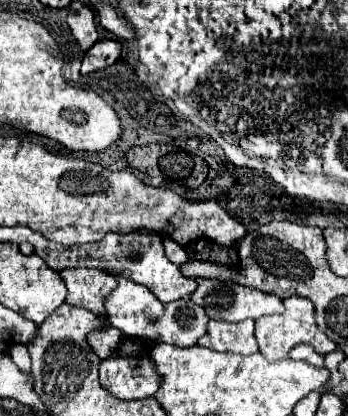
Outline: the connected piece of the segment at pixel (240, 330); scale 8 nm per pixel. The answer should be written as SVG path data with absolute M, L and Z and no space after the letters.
M209 320L207 332L203 338L197 340L197 344L213 348L217 352L233 352L233 354L255 354L259 352L255 334L253 334L255 320L243 320L243 322L223 322L223 320Z

